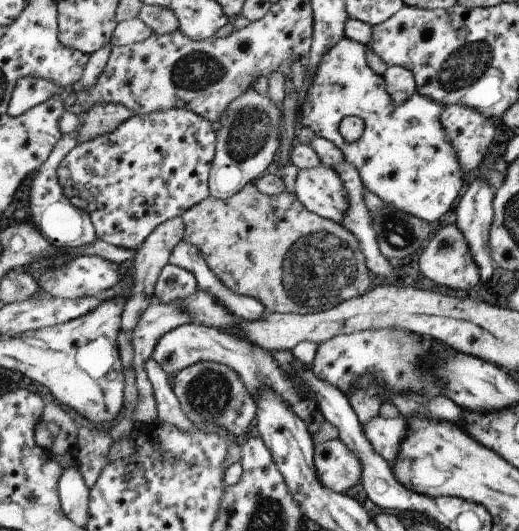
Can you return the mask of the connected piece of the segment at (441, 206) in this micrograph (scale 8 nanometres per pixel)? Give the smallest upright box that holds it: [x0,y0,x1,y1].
[299,37,463,222]

